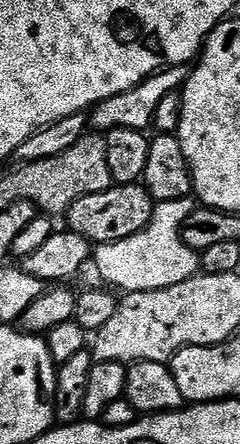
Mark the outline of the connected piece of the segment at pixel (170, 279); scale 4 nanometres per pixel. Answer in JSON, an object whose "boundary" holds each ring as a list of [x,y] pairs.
{"boundary":[[[187,197],[186,199],[174,199],[173,201],[162,201],[159,202],[152,210],[152,219],[150,223],[143,229],[142,231],[138,231],[134,235],[130,235],[130,239],[122,239],[121,241],[115,241],[114,243],[110,243],[109,245],[97,245],[94,249],[94,266],[96,265],[96,269],[100,272],[100,277],[105,286],[111,287],[113,290],[121,291],[120,289],[124,289],[123,292],[125,294],[129,293],[141,293],[142,291],[158,291],[162,287],[174,287],[176,283],[182,283],[186,279],[190,279],[191,277],[197,276],[198,270],[196,269],[200,265],[200,261],[198,258],[197,250],[192,249],[188,246],[187,243],[184,242],[184,224],[186,223],[186,219],[190,219],[190,215],[195,211],[198,207],[197,202],[193,200],[192,197]]]}

